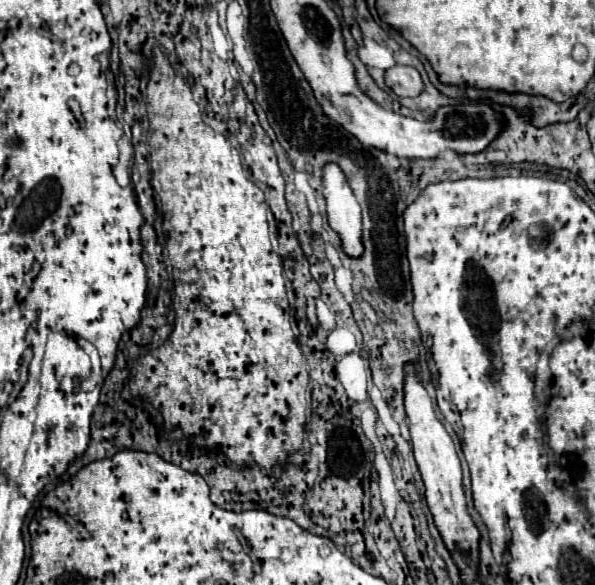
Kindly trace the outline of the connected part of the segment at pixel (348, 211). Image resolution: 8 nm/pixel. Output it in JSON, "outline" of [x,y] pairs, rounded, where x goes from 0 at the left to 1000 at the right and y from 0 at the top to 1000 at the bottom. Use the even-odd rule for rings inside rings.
{"outline":[[[551,277],[541,291],[541,318],[551,359],[551,383],[575,407],[575,424],[585,438],[605,438],[608,424],[608,366],[605,349],[582,311],[568,280]]]}

